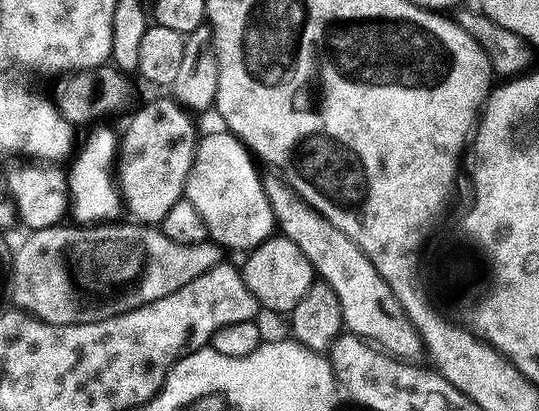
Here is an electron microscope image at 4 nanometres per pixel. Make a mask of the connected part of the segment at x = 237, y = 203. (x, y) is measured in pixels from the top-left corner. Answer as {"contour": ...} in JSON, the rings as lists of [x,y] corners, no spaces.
{"contour":[[[219,131],[199,137],[184,196],[194,202],[198,214],[202,214],[202,222],[206,222],[209,237],[221,249],[233,248],[247,254],[273,235],[276,219],[270,210],[261,173],[256,173],[258,164],[252,153],[231,132]]]}

